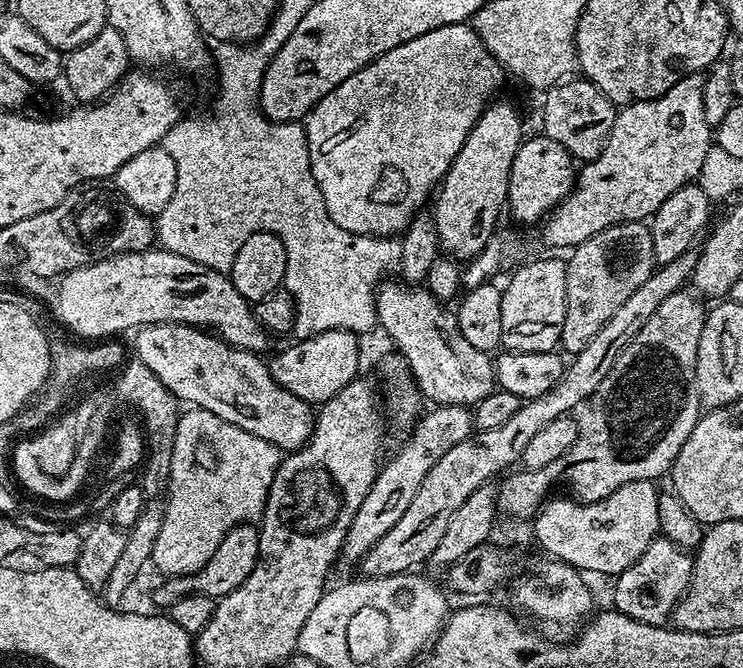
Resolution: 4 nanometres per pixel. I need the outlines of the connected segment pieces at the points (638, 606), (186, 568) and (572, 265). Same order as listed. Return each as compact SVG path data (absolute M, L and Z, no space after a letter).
M657 538L634 566L615 577L616 589L612 592L615 611L643 624L667 625L673 619L676 605L688 592L693 563L693 557L685 549L666 538Z
M193 407L191 410L188 410L188 412L185 411L183 415L181 415L180 421L177 422L176 437L174 438L173 446L171 477L166 484L168 504L166 503L166 507L164 508L164 522L162 524L162 530L160 531L160 537L152 551L151 563L154 565L154 568L156 564L157 570L162 574L161 577L190 576L192 573L199 571L202 566L206 566L206 562L216 553L218 546L224 541L224 537L227 536L233 528L245 522L255 521L255 516L257 519L257 517L263 513L264 504L268 501L268 491L274 482L276 467L280 465L281 459L281 449L276 448L270 442L266 442L262 438L258 438L254 434L250 434L246 430L242 430L238 426L234 426L230 422L226 422L222 418L218 418L214 414L210 414L201 408Z
M631 220L610 226L571 249L569 256L572 257L566 260L566 318L560 335L565 353L580 352L586 342L590 342L590 338L594 338L594 334L614 318L618 308L652 276L658 264L653 235L653 229L647 223Z

